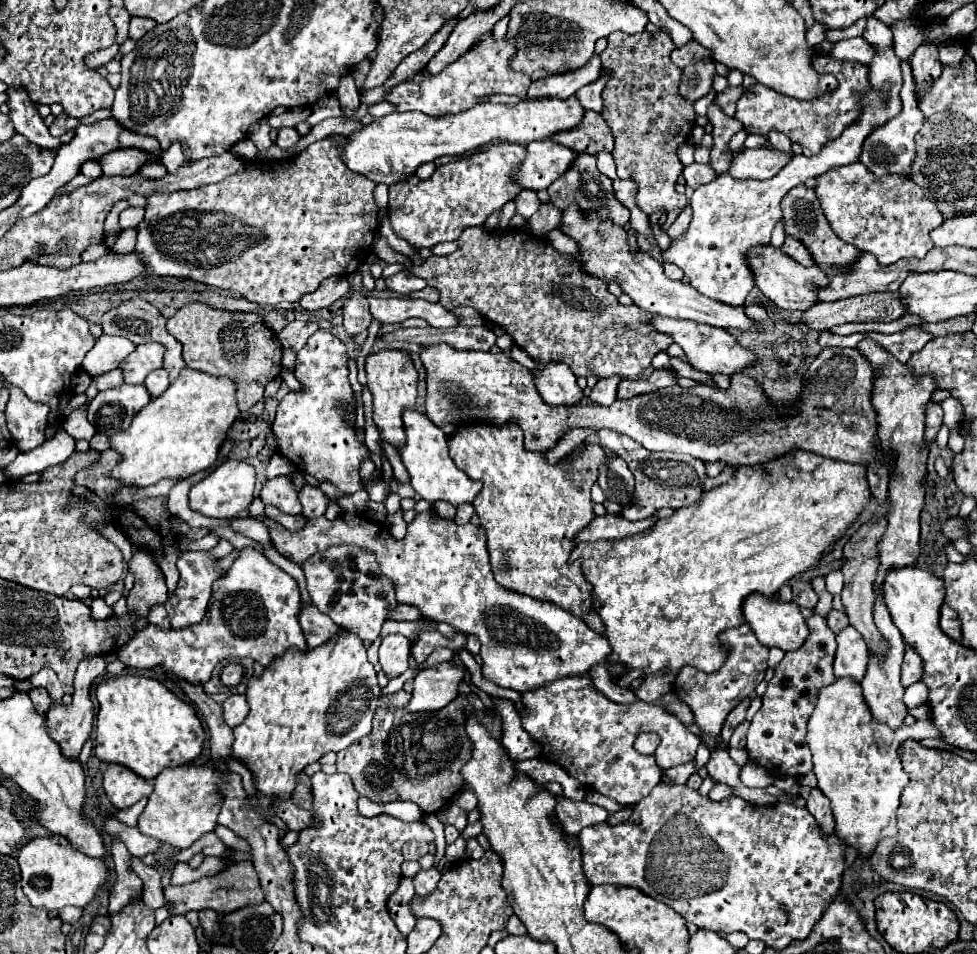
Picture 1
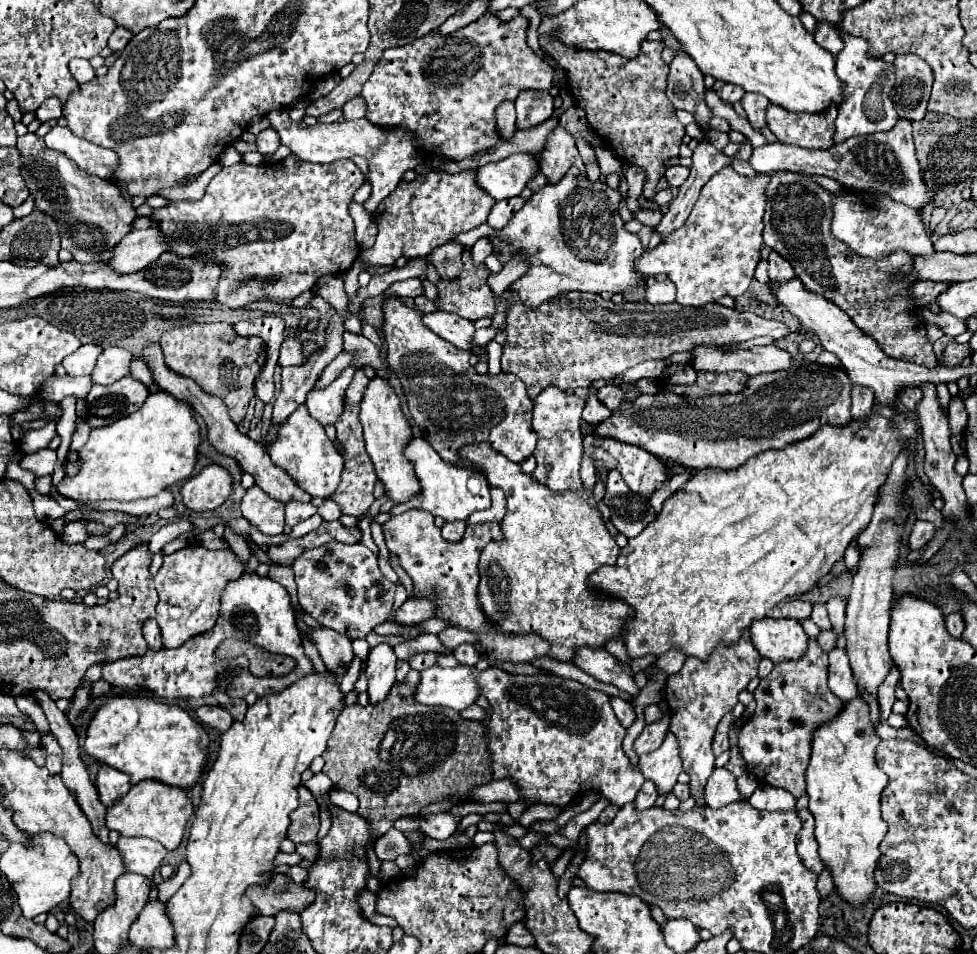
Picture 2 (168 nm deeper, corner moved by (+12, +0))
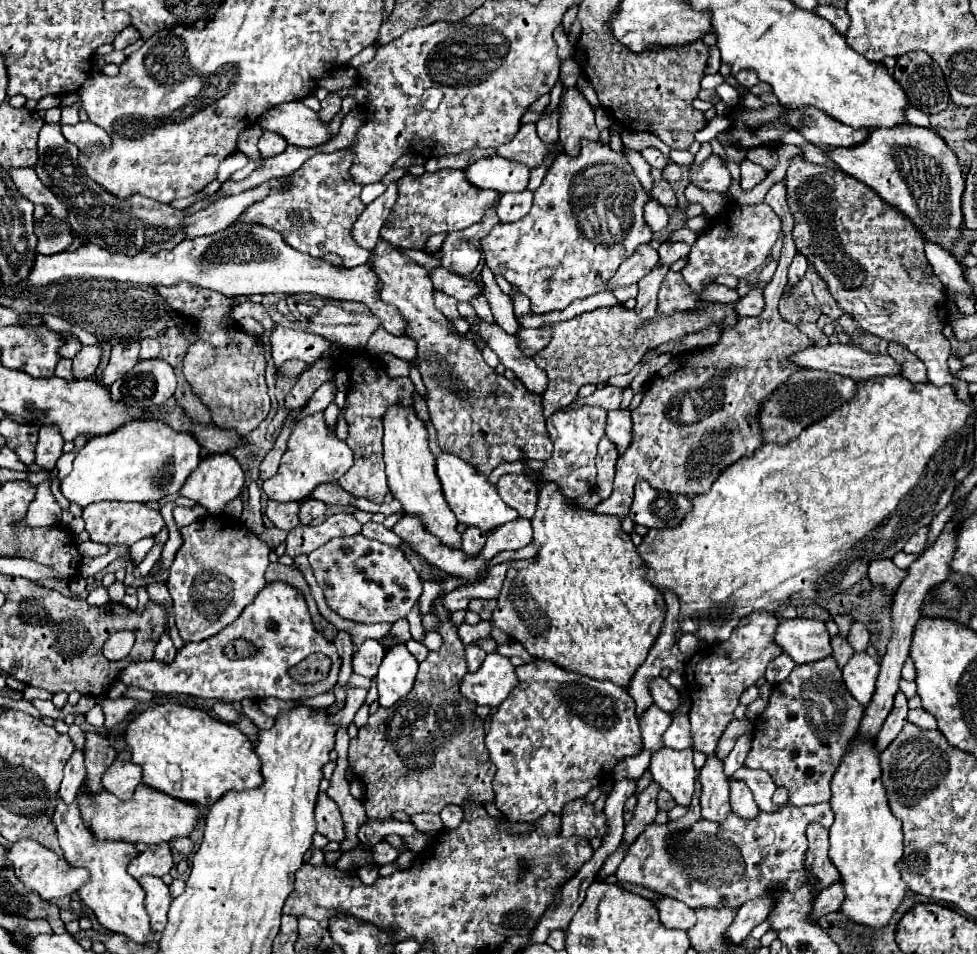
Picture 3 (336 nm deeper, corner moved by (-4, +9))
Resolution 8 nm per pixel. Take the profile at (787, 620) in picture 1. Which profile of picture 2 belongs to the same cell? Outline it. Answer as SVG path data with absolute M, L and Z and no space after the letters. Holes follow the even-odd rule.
M762 618L750 626L752 644L762 658L780 664L784 660L798 660L806 654L808 636L800 622L788 618Z

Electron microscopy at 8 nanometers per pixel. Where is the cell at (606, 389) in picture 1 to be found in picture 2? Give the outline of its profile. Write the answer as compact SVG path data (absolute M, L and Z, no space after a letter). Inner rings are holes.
M596 394L588 398L588 406L584 408L584 420L586 420L588 424L598 426L598 424L602 424L606 418L610 418L610 416L612 416L612 412L610 412L608 408L600 406L600 402L596 402Z

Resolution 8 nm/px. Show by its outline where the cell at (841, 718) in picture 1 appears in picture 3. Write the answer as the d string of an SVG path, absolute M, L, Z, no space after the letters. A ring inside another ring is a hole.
M852 737L832 777L830 805L834 811L834 823L830 827L830 859L840 871L846 893L840 911L856 923L878 929L890 921L896 907L902 903L908 885L904 885L900 871L896 869L898 859L902 857L902 825L900 819L892 815L886 799L880 751L876 749L874 739L864 741L864 737Z

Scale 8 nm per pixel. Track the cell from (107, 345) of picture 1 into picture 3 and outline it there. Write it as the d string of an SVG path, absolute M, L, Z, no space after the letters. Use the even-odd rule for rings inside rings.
M88 345L88 347L82 347L80 353L72 359L74 361L74 377L76 379L90 379L96 371L96 367L100 365L100 359L102 359L102 345Z

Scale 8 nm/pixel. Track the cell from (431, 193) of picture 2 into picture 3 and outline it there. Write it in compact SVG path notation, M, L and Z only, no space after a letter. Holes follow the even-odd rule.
M442 169L442 171L434 171L434 173L424 173L422 177L414 177L410 173L406 173L400 181L398 181L398 201L394 203L390 217L386 219L386 223L382 225L380 235L394 243L396 247L402 249L424 249L424 243L430 235L436 233L452 233L458 229L466 229L474 223L480 223L484 213L500 199L500 193L496 191L488 191L488 189L476 189L466 177L462 169Z

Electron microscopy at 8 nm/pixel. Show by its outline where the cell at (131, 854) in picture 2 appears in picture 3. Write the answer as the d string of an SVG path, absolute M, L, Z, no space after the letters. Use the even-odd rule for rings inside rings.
M186 837L172 839L168 845L170 845L170 849L174 849L174 851L178 851L178 853L182 853L182 855L192 853L192 841L190 841L190 839L186 839Z

